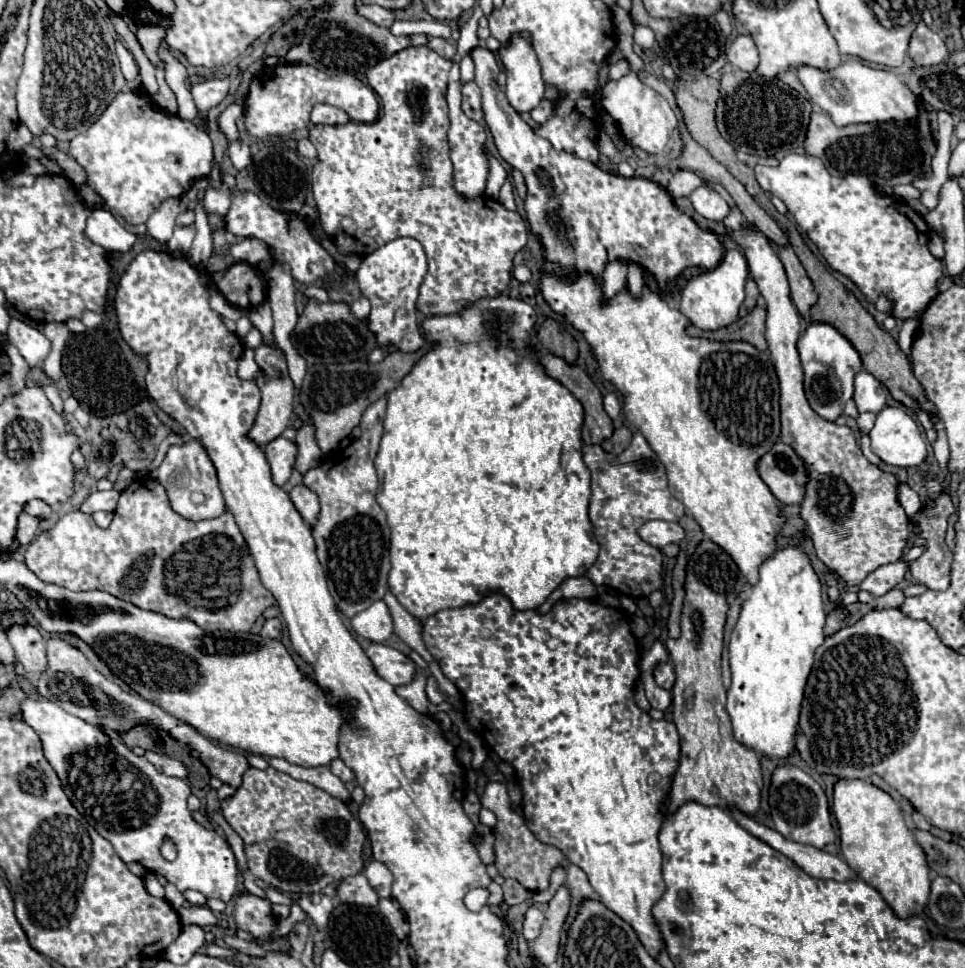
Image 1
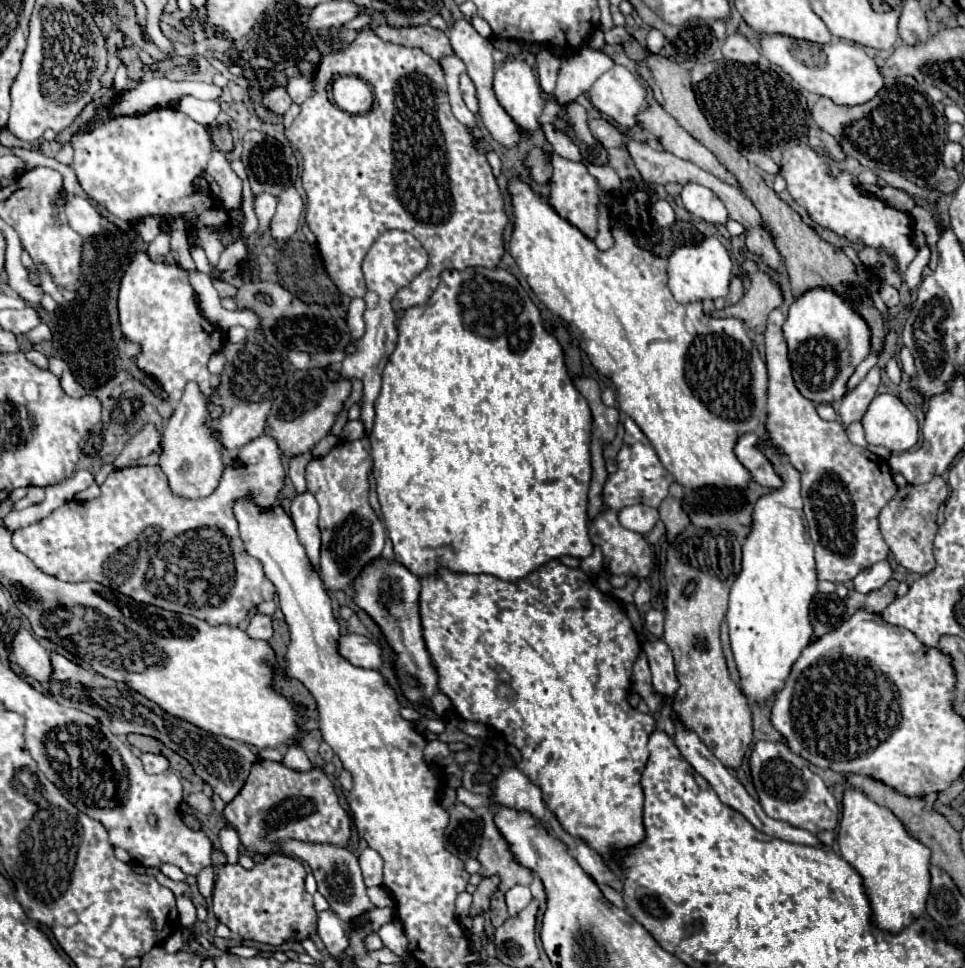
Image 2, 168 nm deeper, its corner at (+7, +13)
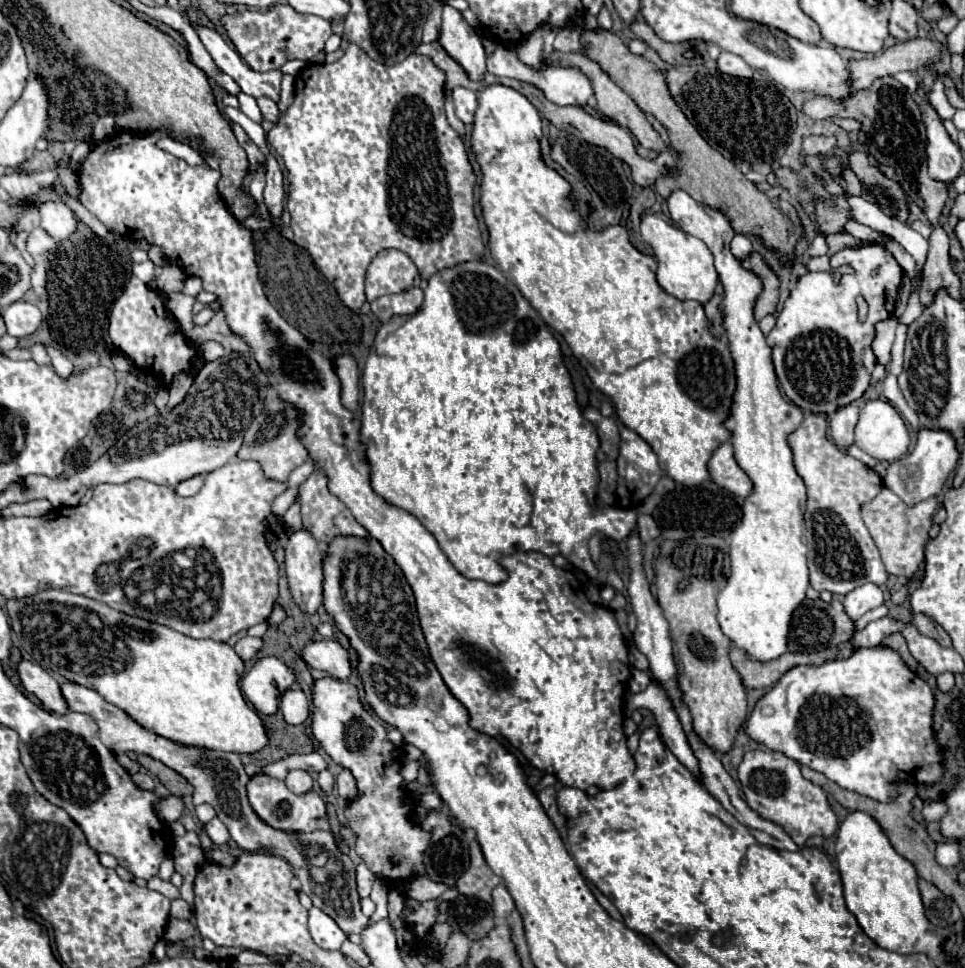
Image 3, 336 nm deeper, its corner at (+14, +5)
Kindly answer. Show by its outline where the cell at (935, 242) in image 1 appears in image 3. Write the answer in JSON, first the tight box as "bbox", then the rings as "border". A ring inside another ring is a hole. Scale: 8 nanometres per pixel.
{"bbox":[887,324,907,376],"border":[[[899,324],[897,326],[897,340],[893,344],[893,350],[891,350],[891,362],[887,364],[887,370],[895,376],[901,374],[903,370],[903,346],[905,346],[905,334],[907,334],[907,328],[905,324]]]}

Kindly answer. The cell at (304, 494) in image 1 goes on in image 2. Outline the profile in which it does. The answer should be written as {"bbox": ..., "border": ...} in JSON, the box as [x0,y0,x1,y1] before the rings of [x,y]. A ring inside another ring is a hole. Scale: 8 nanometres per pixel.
{"bbox":[292,492,320,572],"border":[[[310,492],[298,494],[292,500],[292,522],[300,544],[316,572],[320,572],[320,528],[318,528],[318,502]]]}

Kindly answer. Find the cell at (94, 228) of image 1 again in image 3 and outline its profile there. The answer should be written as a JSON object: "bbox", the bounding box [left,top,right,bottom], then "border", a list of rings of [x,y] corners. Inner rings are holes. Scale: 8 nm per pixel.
{"bbox":[39,202,79,240],"border":[[[45,202],[39,206],[41,214],[41,226],[59,240],[69,238],[73,232],[77,232],[79,218],[73,214],[73,210],[63,202]]]}

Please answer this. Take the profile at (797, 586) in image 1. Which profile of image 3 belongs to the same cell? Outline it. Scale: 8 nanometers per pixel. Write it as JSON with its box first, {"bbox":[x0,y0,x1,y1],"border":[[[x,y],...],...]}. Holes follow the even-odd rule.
{"bbox":[667,190,809,662],"border":[[[675,190],[667,198],[671,220],[687,234],[693,234],[701,238],[707,248],[715,256],[715,268],[719,274],[721,284],[725,286],[725,298],[721,302],[721,310],[725,314],[723,326],[727,330],[729,348],[735,360],[735,372],[737,372],[737,390],[733,396],[731,416],[725,422],[725,426],[731,430],[731,442],[735,448],[735,460],[737,464],[747,472],[747,476],[753,480],[753,494],[745,498],[743,506],[743,518],[741,526],[733,530],[731,534],[731,576],[727,580],[727,586],[721,590],[717,598],[719,606],[719,626],[723,634],[733,642],[735,648],[743,650],[751,660],[755,662],[769,662],[779,656],[783,656],[789,650],[787,638],[789,638],[789,622],[793,616],[793,610],[805,600],[805,590],[809,588],[809,568],[807,568],[807,546],[803,540],[805,529],[805,484],[801,476],[795,472],[793,466],[793,454],[787,444],[787,436],[803,422],[803,412],[799,406],[783,400],[777,388],[777,378],[771,362],[771,348],[765,342],[763,332],[759,330],[755,318],[753,318],[753,304],[761,292],[761,280],[747,272],[741,262],[729,252],[729,242],[733,238],[733,228],[729,220],[717,212],[711,210],[705,204],[699,204],[693,200],[685,190]]]}

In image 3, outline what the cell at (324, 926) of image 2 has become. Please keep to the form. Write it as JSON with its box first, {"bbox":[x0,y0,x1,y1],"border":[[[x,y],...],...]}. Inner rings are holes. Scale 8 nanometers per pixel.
{"bbox":[309,906,347,950],"border":[[[315,906],[309,910],[309,934],[313,942],[325,950],[339,950],[347,938],[335,920]]]}

